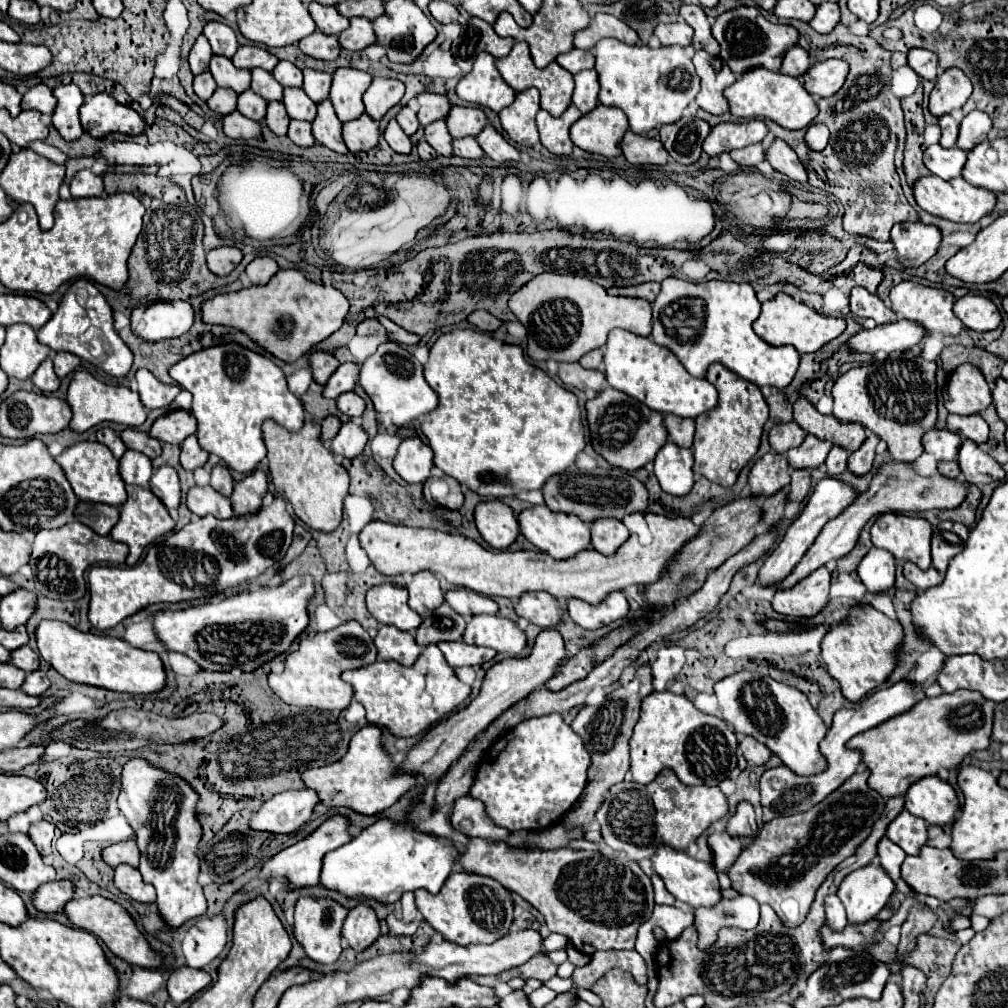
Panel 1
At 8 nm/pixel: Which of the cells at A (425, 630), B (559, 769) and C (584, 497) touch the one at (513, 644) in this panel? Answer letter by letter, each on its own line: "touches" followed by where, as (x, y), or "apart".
A: touches (464, 628)
B: apart
C: apart

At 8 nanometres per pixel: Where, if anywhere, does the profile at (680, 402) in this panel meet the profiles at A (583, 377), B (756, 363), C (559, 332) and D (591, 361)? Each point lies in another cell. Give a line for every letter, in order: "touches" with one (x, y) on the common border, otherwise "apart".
A: touches (605, 376)
B: touches (676, 357)
C: touches (623, 329)
D: touches (602, 359)

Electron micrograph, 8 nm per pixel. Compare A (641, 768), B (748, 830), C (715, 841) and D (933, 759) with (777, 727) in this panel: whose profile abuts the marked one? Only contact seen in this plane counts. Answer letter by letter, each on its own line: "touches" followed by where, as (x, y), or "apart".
A: touches (728, 724)
B: apart
C: apart
D: apart

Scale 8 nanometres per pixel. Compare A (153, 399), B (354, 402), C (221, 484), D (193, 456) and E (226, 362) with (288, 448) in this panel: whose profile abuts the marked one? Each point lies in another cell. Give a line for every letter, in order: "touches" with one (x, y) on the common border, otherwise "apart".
A: apart
B: apart
C: apart
D: apart
E: touches (280, 425)

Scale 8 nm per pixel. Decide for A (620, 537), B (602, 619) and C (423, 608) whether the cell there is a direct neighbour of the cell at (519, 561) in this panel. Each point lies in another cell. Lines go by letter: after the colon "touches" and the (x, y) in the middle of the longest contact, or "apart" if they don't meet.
A: touches (613, 553)
B: touches (593, 604)
C: touches (425, 569)

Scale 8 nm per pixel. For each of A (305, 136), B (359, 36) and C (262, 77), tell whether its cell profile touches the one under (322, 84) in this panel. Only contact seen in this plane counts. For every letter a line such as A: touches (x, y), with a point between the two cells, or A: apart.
A: apart
B: apart
C: apart

